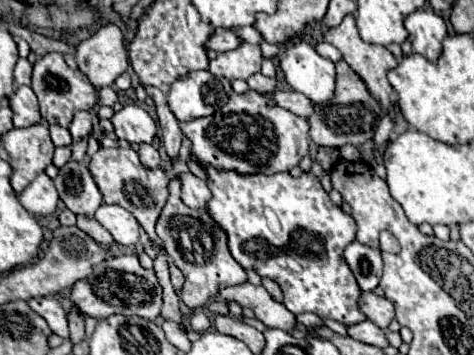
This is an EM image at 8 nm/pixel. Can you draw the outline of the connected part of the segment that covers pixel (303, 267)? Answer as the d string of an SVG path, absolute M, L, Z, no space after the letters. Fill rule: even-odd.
M202 165L206 171L208 187L212 189L212 199L206 205L206 211L218 225L222 225L228 235L228 247L232 257L248 271L254 269L260 277L270 277L276 281L284 293L284 305L292 313L316 313L318 317L336 319L344 325L354 325L364 321L366 317L358 309L360 287L346 265L344 249L350 241L356 239L358 225L354 225L354 217L344 213L338 205L330 201L330 195L324 191L320 179L312 171L304 171L300 177L292 177L286 173L252 173L244 175L228 169L214 169L214 165Z

